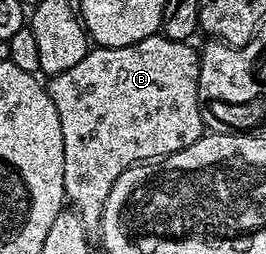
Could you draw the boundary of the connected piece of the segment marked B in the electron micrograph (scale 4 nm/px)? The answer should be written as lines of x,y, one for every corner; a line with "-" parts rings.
160,33
151,35
147,40
139,40
139,44
131,44
127,48
93,48
75,68
67,68
67,72
59,72
48,79
47,89
55,104
55,112
59,112
59,124
63,124
63,188
68,205
81,217
81,222
87,228
100,227
103,216
103,204
107,204
107,192
111,192
111,184
127,172
136,162
151,162
154,158
162,158
171,152
179,152
206,133
207,126
201,119
203,103
199,96
199,64
201,55
196,49
192,50
189,42
173,42

